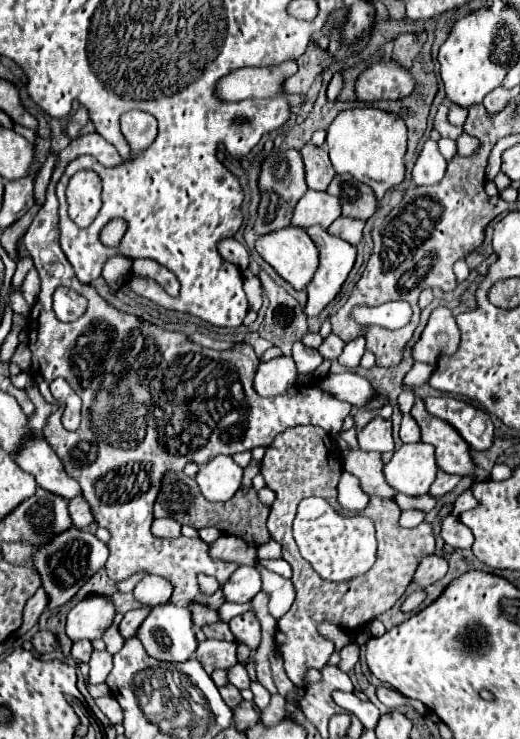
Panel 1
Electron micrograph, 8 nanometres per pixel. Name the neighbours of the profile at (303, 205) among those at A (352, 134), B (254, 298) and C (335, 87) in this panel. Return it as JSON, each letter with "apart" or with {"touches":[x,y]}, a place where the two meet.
{"A":"apart","B":"apart","C":"apart"}

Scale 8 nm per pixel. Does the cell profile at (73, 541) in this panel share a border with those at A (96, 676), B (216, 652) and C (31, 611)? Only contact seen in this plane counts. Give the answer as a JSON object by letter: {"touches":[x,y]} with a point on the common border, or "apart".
{"A":"apart","B":"apart","C":{"touches":[46,597]}}

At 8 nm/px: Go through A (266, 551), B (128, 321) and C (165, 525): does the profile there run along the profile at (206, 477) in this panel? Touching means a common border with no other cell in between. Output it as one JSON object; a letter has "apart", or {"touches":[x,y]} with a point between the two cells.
{"A":"apart","B":{"touches":[214,457]},"C":"apart"}

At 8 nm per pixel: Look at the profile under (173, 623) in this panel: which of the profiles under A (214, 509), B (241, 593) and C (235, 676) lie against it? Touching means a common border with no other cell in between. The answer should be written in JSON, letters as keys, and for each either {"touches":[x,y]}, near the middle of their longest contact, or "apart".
{"A":"apart","B":"apart","C":"apart"}

